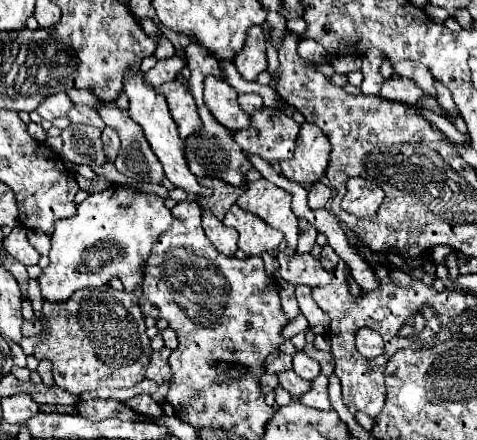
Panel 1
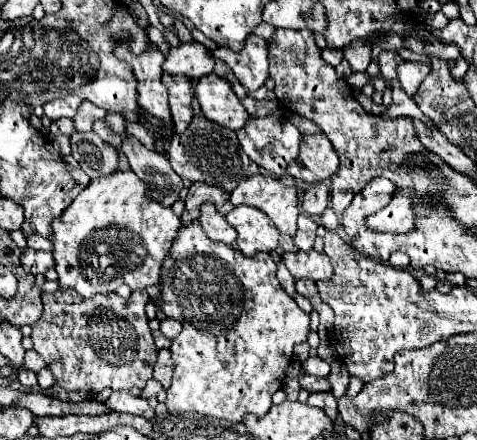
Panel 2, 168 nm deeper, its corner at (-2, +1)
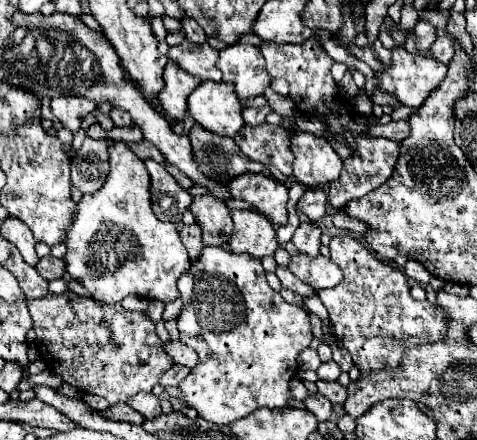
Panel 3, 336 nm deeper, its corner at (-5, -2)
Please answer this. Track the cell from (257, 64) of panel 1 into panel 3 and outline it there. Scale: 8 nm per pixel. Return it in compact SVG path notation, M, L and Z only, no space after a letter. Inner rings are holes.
M232 44L220 52L218 64L222 80L234 84L238 98L254 98L264 94L270 84L264 56L258 46Z

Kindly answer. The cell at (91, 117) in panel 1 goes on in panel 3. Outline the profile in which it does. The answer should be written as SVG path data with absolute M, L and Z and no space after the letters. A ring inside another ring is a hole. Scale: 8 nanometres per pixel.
M148 140L132 142L132 144L128 144L128 148L132 148L132 152L134 152L138 158L142 158L142 160L154 158L158 164L164 166L164 156L160 156L160 152L158 152L156 148L152 148L152 144L148 144Z

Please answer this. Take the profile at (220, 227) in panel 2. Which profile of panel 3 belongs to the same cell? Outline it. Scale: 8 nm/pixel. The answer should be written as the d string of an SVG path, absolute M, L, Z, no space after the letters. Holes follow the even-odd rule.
M196 196L190 204L196 222L202 228L206 246L226 246L232 236L232 218L226 204L214 196Z

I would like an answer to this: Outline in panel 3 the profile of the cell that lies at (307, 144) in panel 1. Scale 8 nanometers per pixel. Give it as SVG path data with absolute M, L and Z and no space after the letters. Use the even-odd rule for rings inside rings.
M296 132L292 138L294 178L306 188L318 188L336 180L342 172L342 160L332 146L310 132Z

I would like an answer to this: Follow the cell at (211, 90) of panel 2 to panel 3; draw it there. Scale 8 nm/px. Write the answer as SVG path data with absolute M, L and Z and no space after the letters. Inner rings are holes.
M202 82L188 98L188 112L218 136L234 136L244 126L238 96L226 82Z

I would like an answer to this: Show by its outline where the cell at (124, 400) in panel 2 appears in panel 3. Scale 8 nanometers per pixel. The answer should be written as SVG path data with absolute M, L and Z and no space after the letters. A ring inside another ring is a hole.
M140 392L140 394L132 396L132 400L126 400L126 404L130 408L134 408L136 412L140 412L144 416L144 420L154 420L156 416L162 414L160 402L152 392Z

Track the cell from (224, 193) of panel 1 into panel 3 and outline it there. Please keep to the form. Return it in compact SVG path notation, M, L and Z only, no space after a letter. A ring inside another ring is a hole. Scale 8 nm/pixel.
M194 224L194 226L184 226L184 228L180 230L180 238L182 238L182 242L184 242L190 258L192 258L192 260L198 258L200 250L204 248L204 244L202 244L202 240L200 240L200 226L198 226L198 224Z

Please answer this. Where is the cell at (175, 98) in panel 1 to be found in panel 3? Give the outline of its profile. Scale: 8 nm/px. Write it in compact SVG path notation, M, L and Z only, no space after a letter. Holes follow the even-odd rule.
M168 62L164 68L164 82L166 86L158 96L162 110L170 120L182 122L188 110L188 96L194 92L200 80L196 80L188 72L182 72L174 62Z

